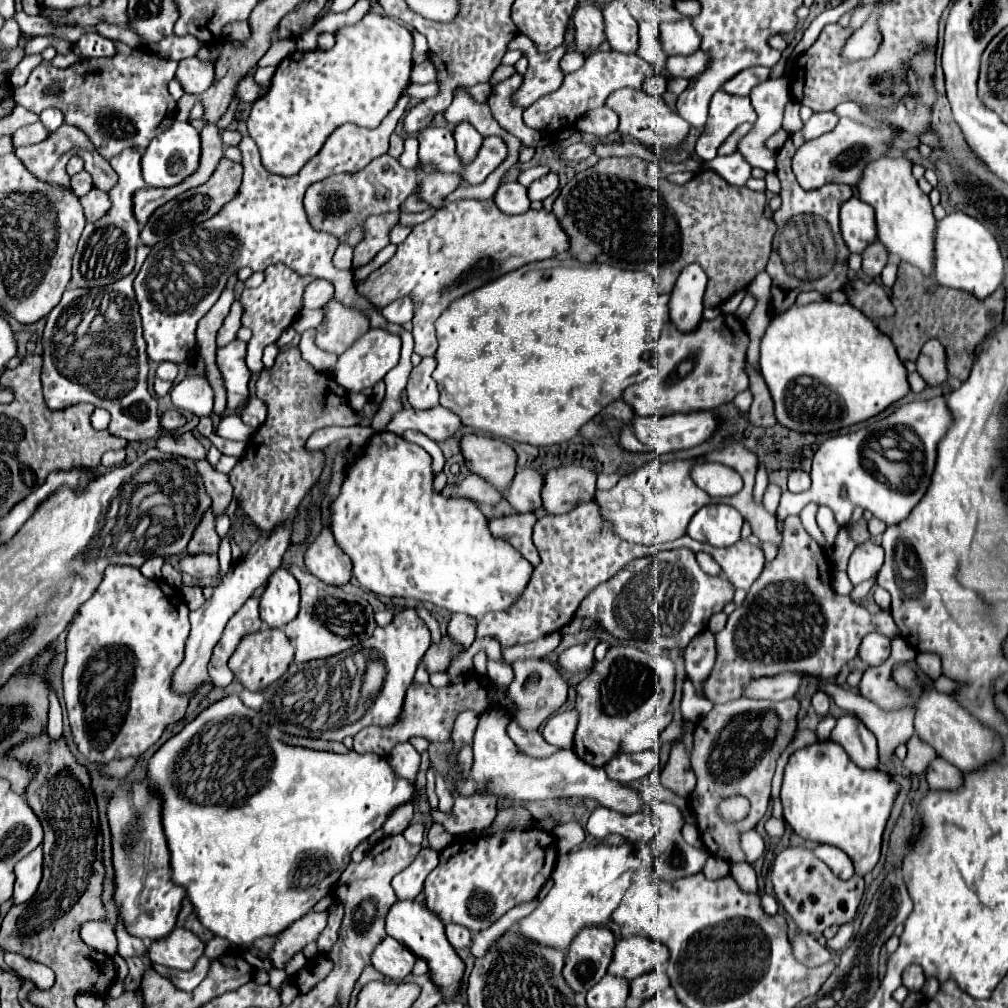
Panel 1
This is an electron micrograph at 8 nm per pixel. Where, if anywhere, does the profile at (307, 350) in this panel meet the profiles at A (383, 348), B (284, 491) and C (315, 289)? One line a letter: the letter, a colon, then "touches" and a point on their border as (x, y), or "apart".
A: touches (335, 364)
B: touches (310, 364)
C: apart

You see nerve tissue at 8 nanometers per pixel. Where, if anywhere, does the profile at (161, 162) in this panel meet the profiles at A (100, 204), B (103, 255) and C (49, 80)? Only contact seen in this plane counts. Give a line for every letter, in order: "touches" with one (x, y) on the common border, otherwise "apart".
A: apart
B: touches (141, 172)
C: touches (160, 133)

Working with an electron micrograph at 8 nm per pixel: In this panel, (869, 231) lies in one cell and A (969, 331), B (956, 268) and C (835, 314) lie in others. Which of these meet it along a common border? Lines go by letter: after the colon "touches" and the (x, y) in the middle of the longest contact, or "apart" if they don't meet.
A: apart
B: apart
C: apart

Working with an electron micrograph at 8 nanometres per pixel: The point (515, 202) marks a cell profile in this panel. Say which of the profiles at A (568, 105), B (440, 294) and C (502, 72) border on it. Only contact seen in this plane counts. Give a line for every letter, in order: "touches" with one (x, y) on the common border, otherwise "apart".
A: apart
B: touches (507, 213)
C: apart

